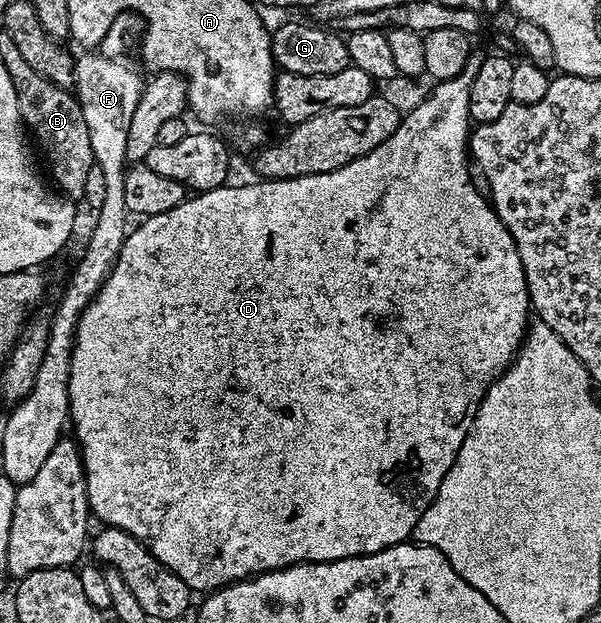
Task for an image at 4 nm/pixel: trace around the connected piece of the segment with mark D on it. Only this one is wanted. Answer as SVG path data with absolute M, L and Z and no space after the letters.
M471 51L468 62L456 78L439 80L434 89L423 98L409 113L403 115L397 130L376 150L340 166L340 170L332 170L324 174L308 174L300 178L287 180L259 179L258 184L227 183L221 188L213 188L207 192L191 195L180 206L172 210L164 210L164 214L145 217L139 228L131 227L126 233L126 240L119 252L114 268L108 274L97 297L83 310L81 321L74 338L73 356L71 358L71 377L68 378L68 396L70 398L69 423L73 426L73 439L78 441L82 449L82 465L86 471L88 486L88 502L90 511L98 516L106 526L113 526L132 534L157 560L176 578L184 578L186 585L195 593L209 594L234 584L238 580L249 580L263 572L275 572L281 568L290 568L293 564L323 564L325 560L343 560L349 556L371 556L385 548L407 543L414 535L416 522L428 510L428 506L436 498L440 490L440 482L444 482L444 474L456 462L456 454L460 446L464 446L466 433L472 426L472 418L484 398L484 394L494 385L495 380L509 368L518 352L522 341L526 339L528 321L532 316L530 306L530 291L524 278L524 266L520 262L520 254L516 250L516 242L512 234L504 226L504 222L494 211L491 201L476 194L473 182L469 180L468 137L472 131L472 121L468 114L468 90L472 90L472 78L476 78L476 70L480 70L483 53Z

